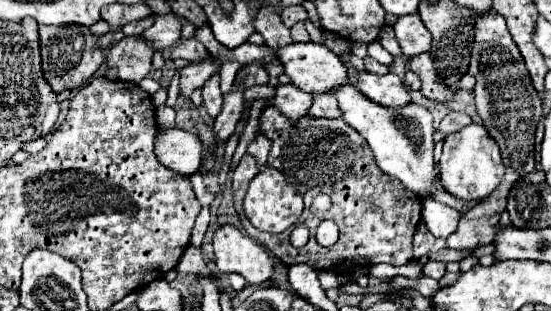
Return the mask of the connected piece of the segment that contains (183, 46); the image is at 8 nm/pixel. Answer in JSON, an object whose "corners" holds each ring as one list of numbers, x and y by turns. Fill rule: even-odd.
{"corners":[[195,38,181,40,181,44,171,50,171,60,183,58,183,60,189,60,189,62,199,62,201,58,205,58,205,52,207,52,205,46,201,42,197,42]]}

